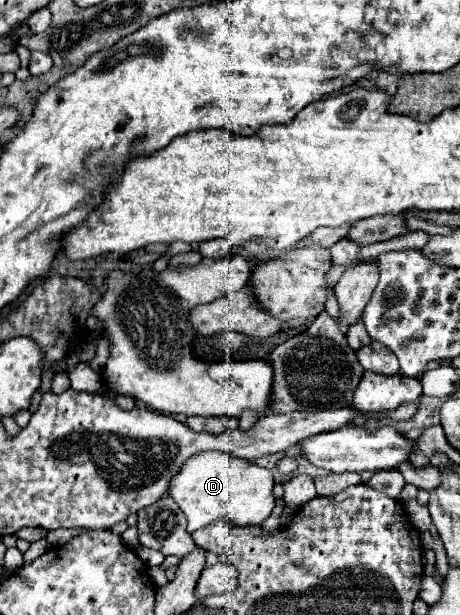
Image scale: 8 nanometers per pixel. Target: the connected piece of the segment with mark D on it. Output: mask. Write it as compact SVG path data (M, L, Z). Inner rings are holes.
M203 452L189 458L181 472L171 480L169 496L187 516L187 532L205 528L207 524L213 524L221 518L229 518L229 524L233 528L261 526L261 522L269 518L275 506L273 472L229 454Z

